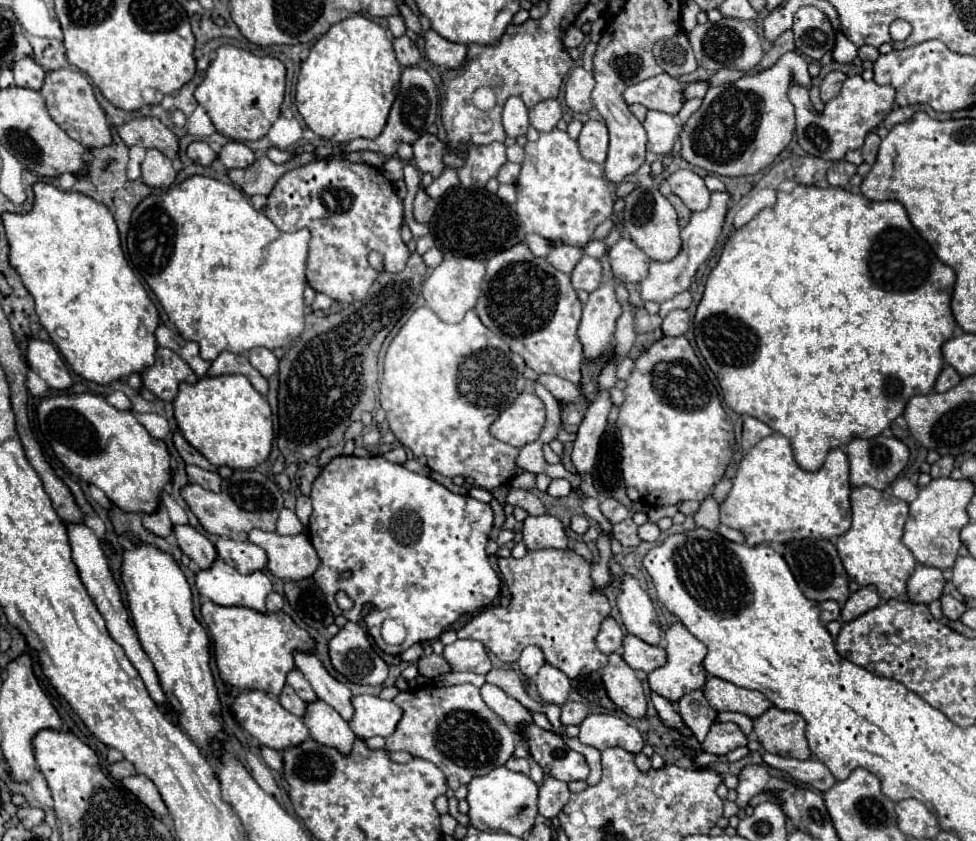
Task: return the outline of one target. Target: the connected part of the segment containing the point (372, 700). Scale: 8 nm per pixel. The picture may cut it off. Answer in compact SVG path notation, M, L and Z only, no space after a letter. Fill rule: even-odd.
M374 695L354 697L354 717L350 719L350 729L360 739L368 737L390 737L400 723L404 711L394 703Z

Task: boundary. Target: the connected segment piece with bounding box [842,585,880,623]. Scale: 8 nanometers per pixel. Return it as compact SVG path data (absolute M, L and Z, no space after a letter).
M874 585L862 587L856 593L852 593L850 599L844 603L844 607L842 607L842 621L848 623L848 621L864 615L866 611L874 609L878 603L880 603L880 597L876 593L876 587Z

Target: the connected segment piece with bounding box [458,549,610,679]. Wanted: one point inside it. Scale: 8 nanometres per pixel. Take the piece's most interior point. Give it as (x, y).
(552, 605)

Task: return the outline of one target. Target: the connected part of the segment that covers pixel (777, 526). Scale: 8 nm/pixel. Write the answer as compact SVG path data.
M774 435L756 443L742 459L732 489L720 503L720 523L746 535L746 543L756 547L752 529L762 529L762 543L790 543L792 539L834 539L850 529L850 465L842 449L832 449L820 471L802 471L792 455L790 441Z

